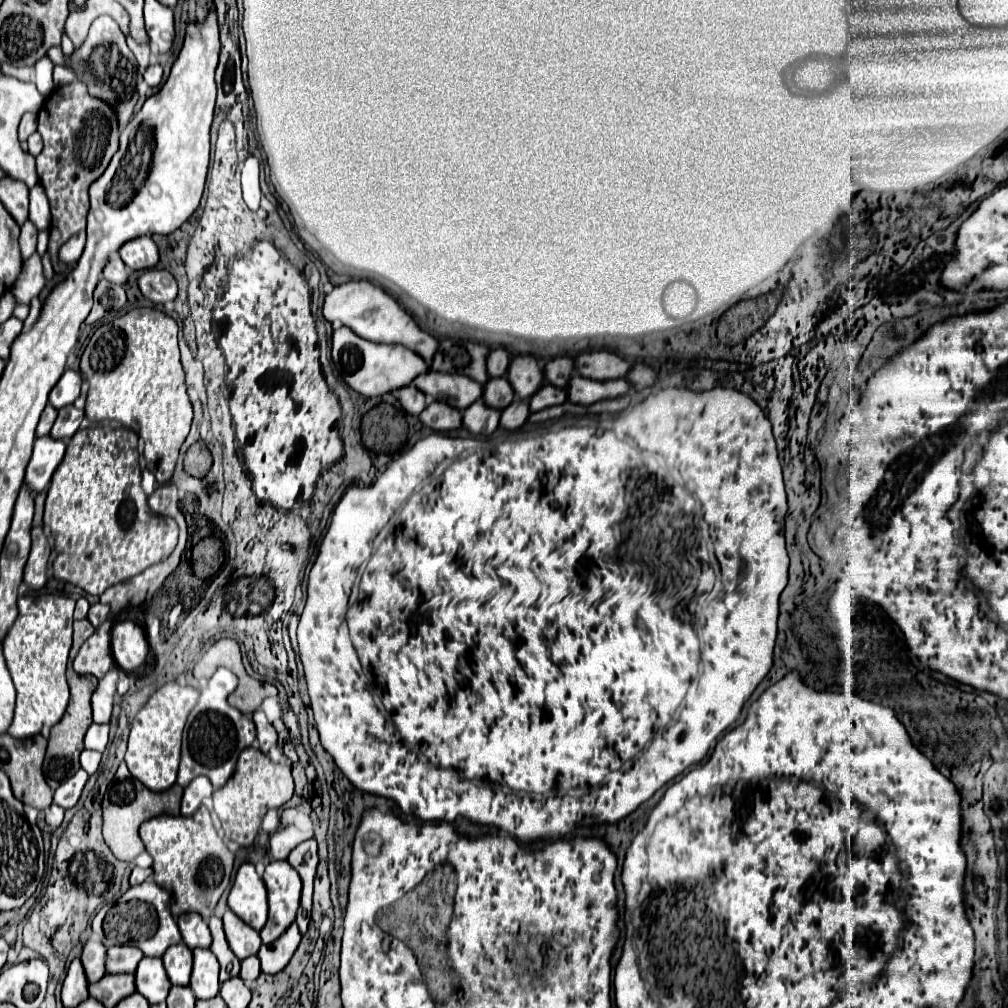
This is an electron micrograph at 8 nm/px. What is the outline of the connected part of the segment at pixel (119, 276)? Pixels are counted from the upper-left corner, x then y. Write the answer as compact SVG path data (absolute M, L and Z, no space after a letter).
M113 252L111 256L109 256L109 260L107 260L107 264L105 264L105 268L103 268L103 276L109 280L109 282L113 282L113 284L125 284L127 282L127 268L125 268L125 264L123 264L123 260L119 258L119 254L117 252Z

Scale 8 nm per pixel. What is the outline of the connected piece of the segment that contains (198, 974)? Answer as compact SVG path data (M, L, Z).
M193 950L193 974L189 986L201 1000L219 994L219 962L215 960L215 954L211 950Z

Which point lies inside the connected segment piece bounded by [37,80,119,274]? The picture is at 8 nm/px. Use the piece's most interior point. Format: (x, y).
(81, 135)

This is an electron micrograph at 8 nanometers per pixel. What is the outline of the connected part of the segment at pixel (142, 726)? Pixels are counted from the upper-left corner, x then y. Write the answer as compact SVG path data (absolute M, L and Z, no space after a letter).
M167 682L161 686L147 704L139 710L131 724L129 748L125 762L129 772L143 782L153 792L163 792L171 788L177 780L177 766L180 763L183 728L191 708L199 700L199 690L193 686L179 686L177 682Z

